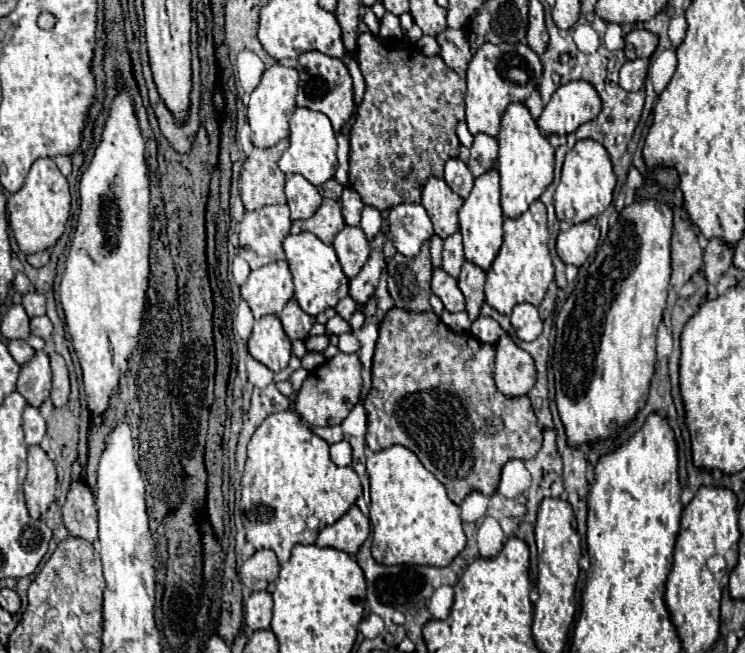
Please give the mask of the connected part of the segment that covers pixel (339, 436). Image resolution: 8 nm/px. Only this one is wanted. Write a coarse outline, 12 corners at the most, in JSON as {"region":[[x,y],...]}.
{"region":[[342,427],[311,428],[325,442],[335,444],[344,439]]}

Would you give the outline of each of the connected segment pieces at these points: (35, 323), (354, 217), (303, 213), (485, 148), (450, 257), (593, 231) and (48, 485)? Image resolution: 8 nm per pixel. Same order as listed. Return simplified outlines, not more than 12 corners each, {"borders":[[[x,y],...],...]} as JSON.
{"borders":[[[47,316],[31,318],[31,334],[45,338],[53,332]],[[353,188],[341,196],[343,218],[349,226],[359,226],[363,200]],[[299,174],[287,176],[291,220],[311,218],[319,190]],[[477,134],[469,170],[481,176],[497,160],[497,140]],[[461,232],[445,238],[443,270],[457,278],[465,262]],[[573,224],[557,236],[565,264],[583,266],[595,254],[599,230]],[[41,446],[27,448],[23,484],[37,520],[55,500],[57,474]]]}

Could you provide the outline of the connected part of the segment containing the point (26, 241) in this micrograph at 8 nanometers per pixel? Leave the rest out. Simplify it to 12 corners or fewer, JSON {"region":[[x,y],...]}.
{"region":[[53,158],[35,160],[7,200],[23,254],[53,248],[71,194]]}

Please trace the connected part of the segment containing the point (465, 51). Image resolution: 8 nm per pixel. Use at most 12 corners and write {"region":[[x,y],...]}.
{"region":[[443,30],[435,36],[439,56],[459,76],[471,60],[463,30]]}

